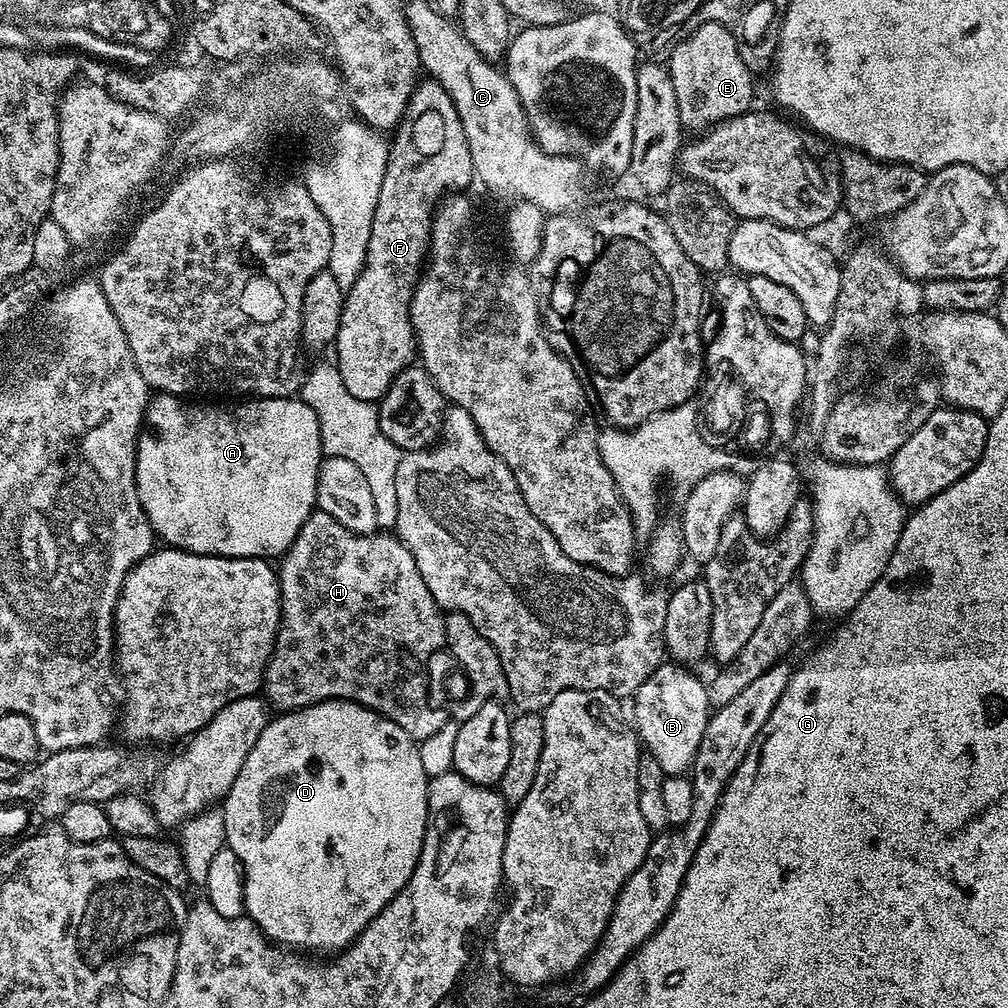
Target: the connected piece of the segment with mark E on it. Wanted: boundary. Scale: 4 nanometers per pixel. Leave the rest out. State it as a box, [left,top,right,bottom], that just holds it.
[666,23,754,134]

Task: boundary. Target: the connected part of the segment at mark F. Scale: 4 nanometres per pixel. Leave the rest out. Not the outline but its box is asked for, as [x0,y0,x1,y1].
[334,78,474,402]

